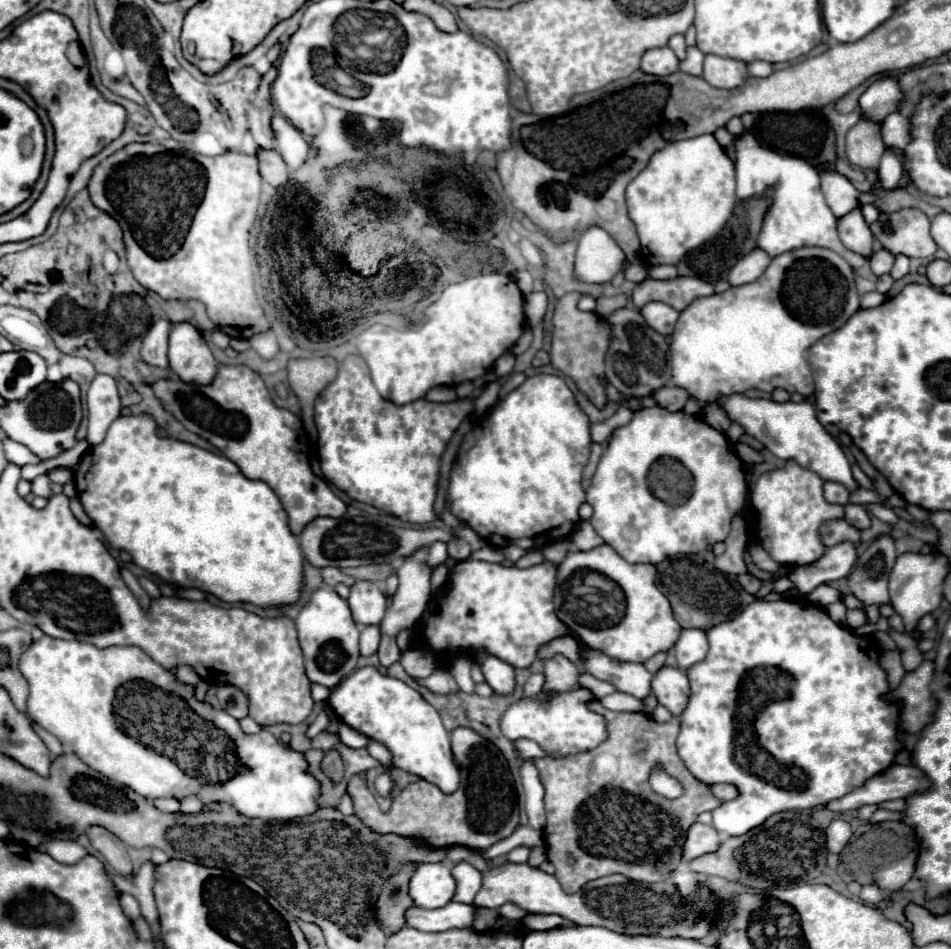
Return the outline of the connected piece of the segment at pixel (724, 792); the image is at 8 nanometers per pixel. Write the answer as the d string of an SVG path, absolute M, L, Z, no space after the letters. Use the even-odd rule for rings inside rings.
M729 783L711 785L711 789L713 789L713 795L721 801L729 801L729 799L735 799L739 795L739 789L735 785L729 785Z

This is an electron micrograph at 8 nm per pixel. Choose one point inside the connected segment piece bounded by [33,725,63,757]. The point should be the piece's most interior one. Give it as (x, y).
(53, 745)

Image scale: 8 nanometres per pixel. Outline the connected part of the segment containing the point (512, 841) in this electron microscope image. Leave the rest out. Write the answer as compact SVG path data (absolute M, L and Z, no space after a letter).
M519 825L509 837L505 837L503 841L497 841L497 845L493 845L493 849L487 849L481 855L489 857L489 859L497 859L497 857L507 855L509 851L513 851L513 849L519 846L534 848L544 844L545 840L541 831L535 831L529 825Z

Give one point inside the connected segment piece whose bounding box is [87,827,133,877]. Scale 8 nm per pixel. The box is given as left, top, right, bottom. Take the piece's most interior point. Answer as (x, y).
(114, 852)

